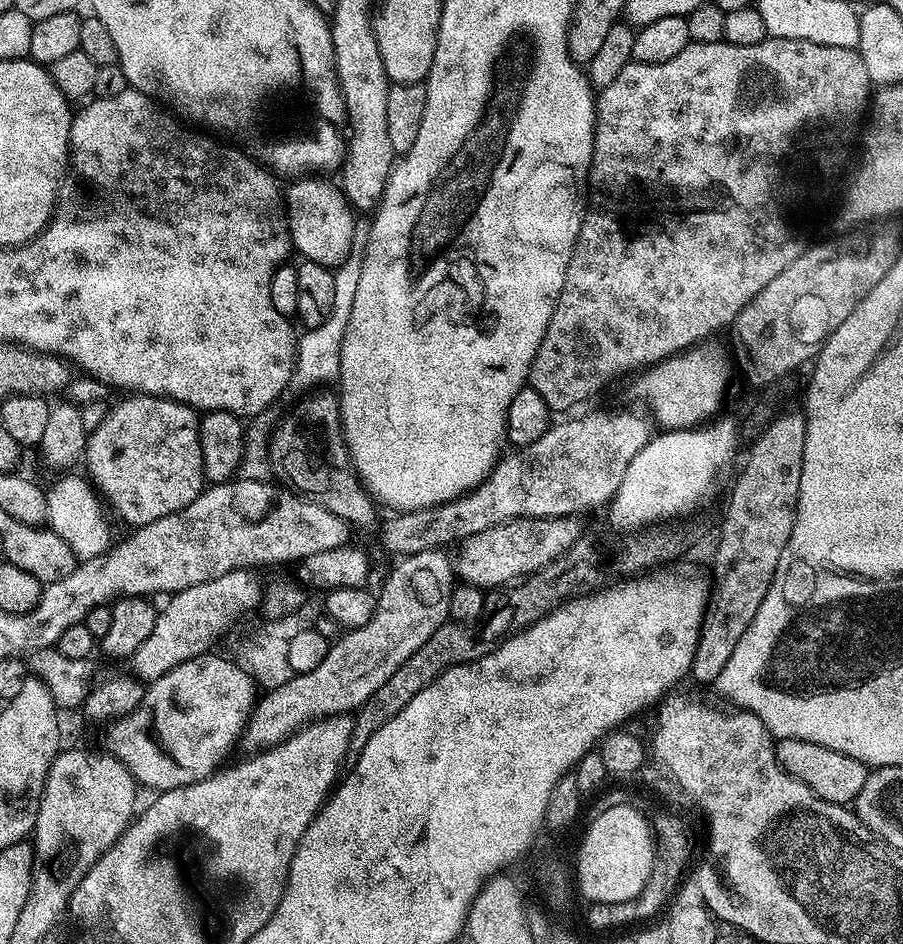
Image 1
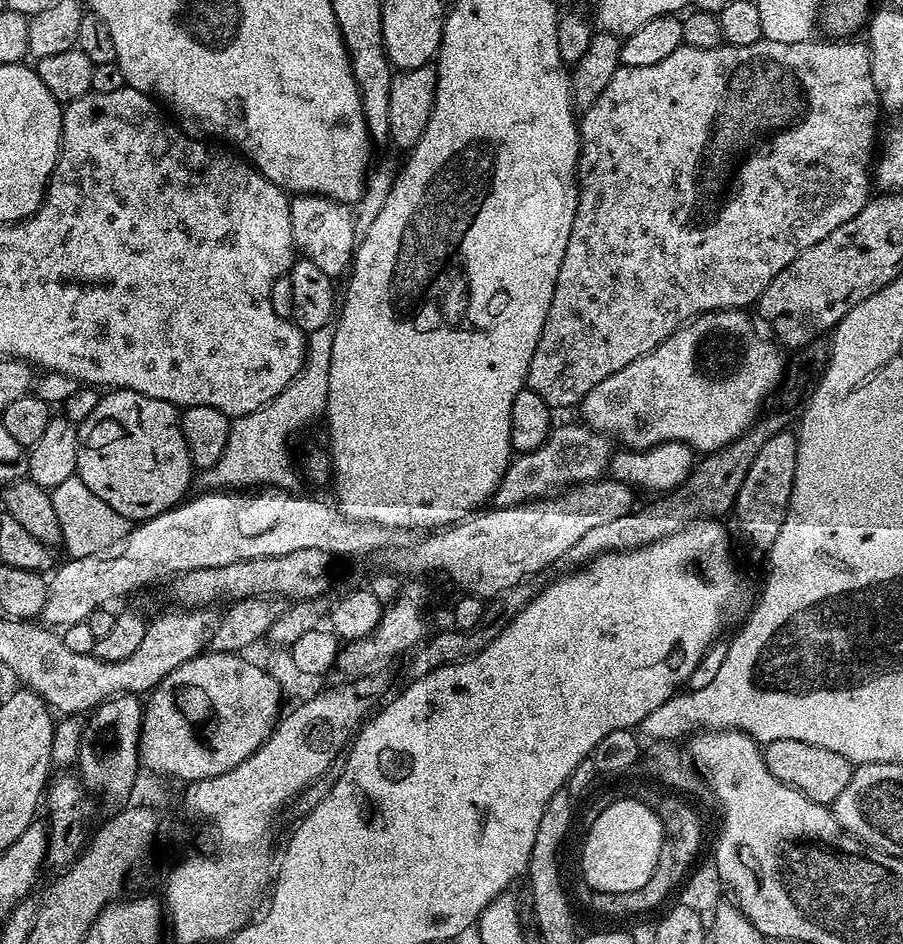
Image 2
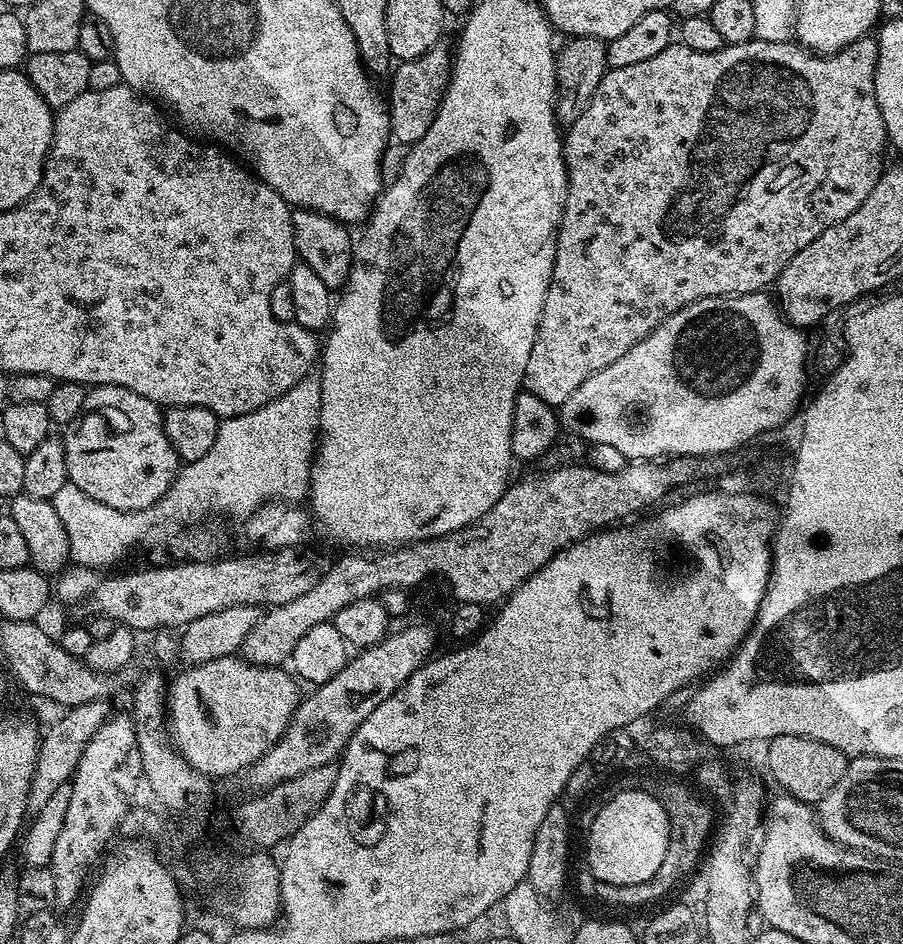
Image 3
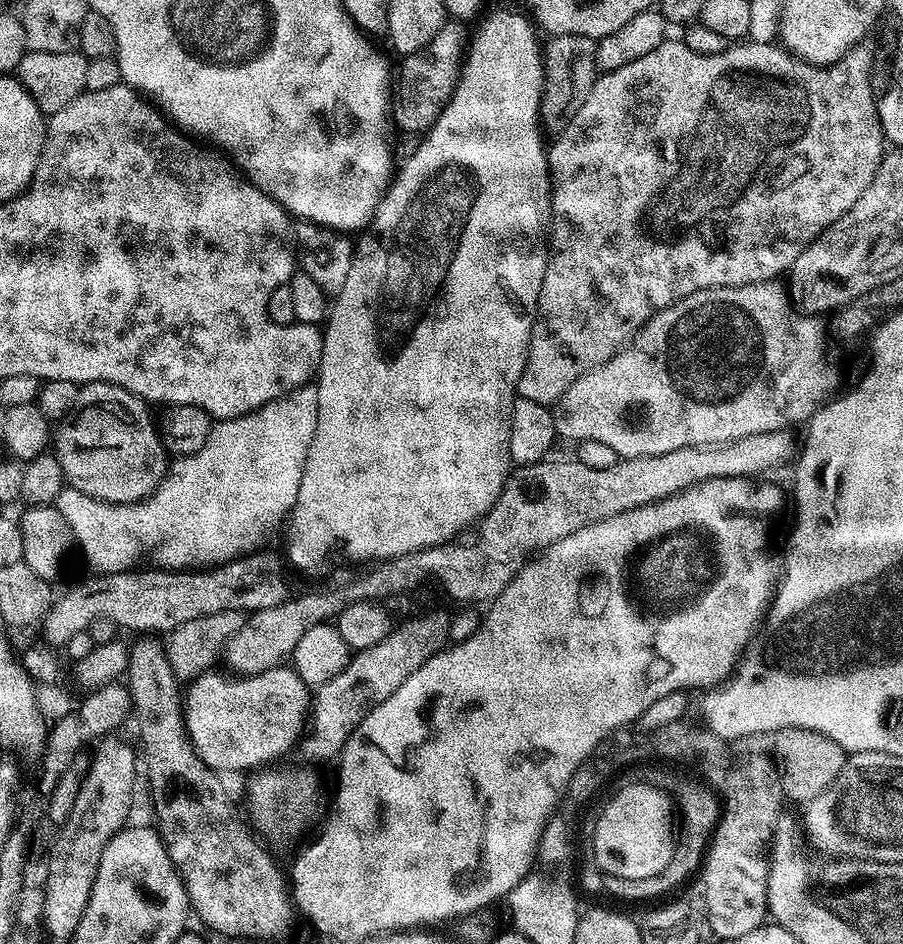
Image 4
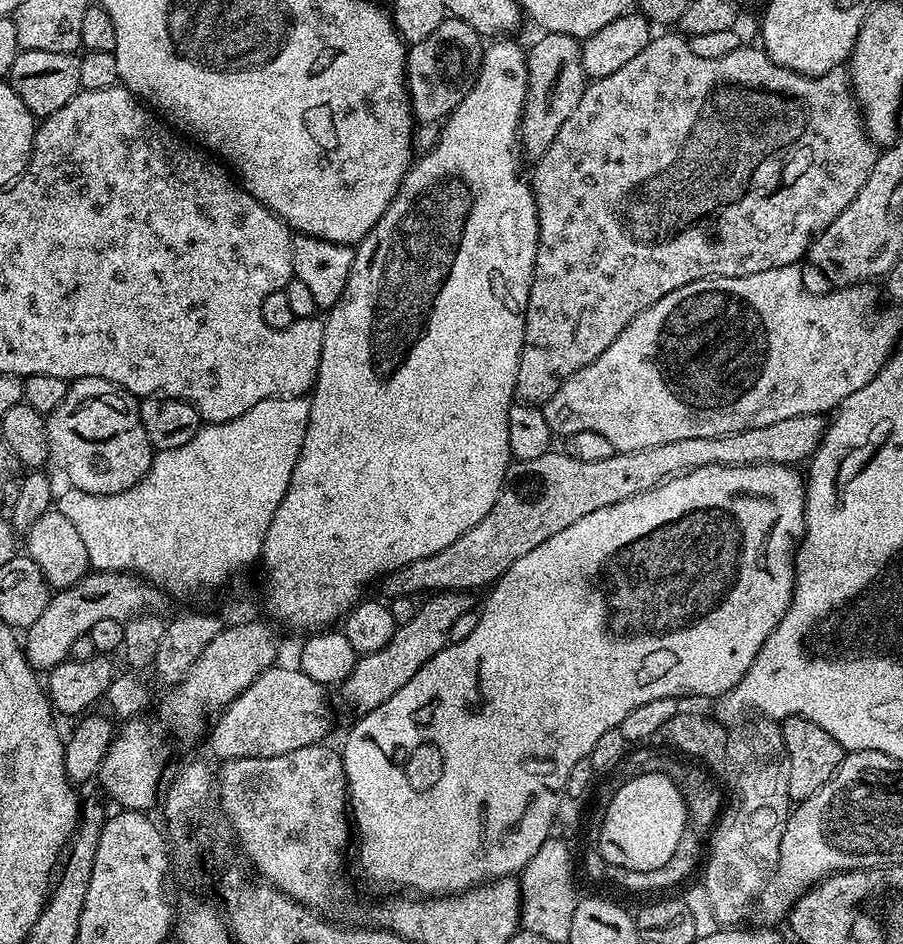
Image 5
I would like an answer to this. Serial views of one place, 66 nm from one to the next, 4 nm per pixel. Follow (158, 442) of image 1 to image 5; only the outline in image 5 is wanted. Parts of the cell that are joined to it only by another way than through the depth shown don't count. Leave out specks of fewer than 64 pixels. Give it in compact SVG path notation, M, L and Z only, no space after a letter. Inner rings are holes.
M82 378L81 380L73 380L66 390L66 398L62 398L62 402L58 402L58 406L52 412L47 413L46 423L48 425L48 454L51 463L56 463L56 468L62 475L68 479L67 483L73 488L82 490L86 494L94 494L95 496L113 496L114 494L122 494L126 490L130 490L144 475L150 470L152 465L152 457L154 449L150 438L146 438L146 426L142 426L142 418L140 417L140 405L137 397L132 393L119 388L114 382L106 382L102 378Z

